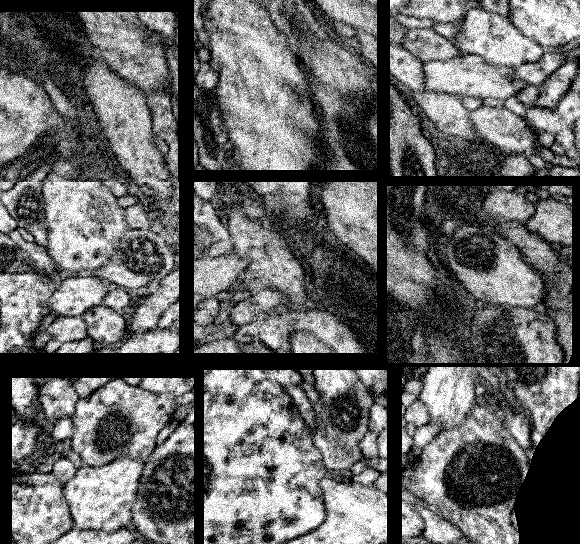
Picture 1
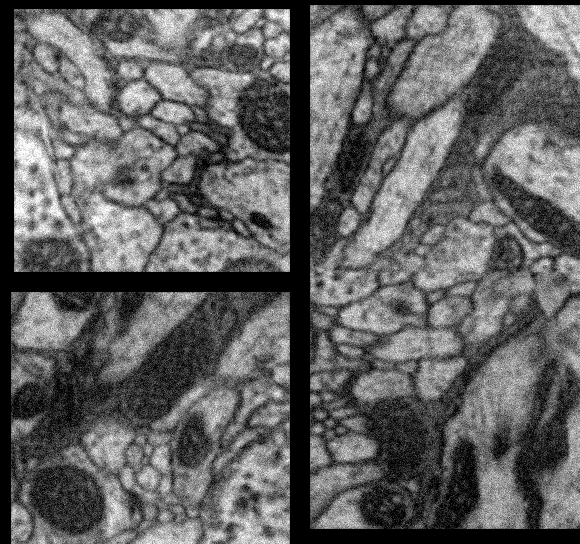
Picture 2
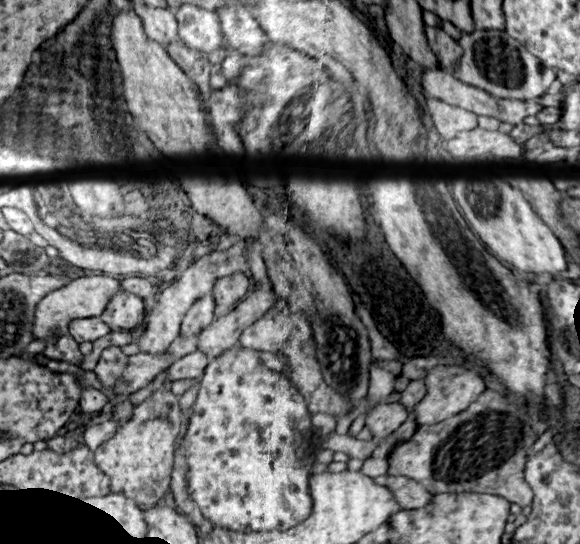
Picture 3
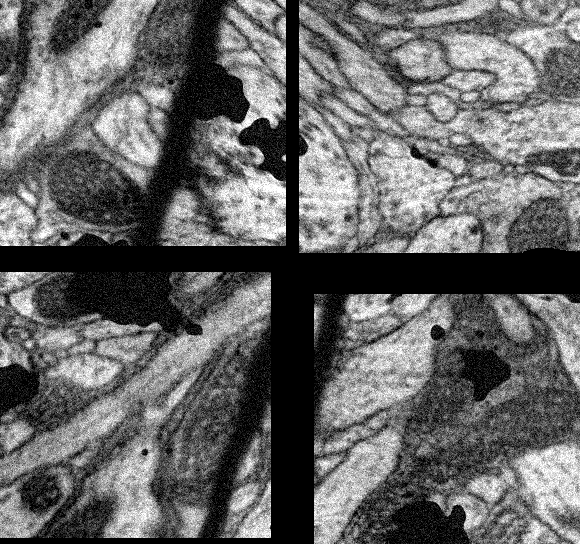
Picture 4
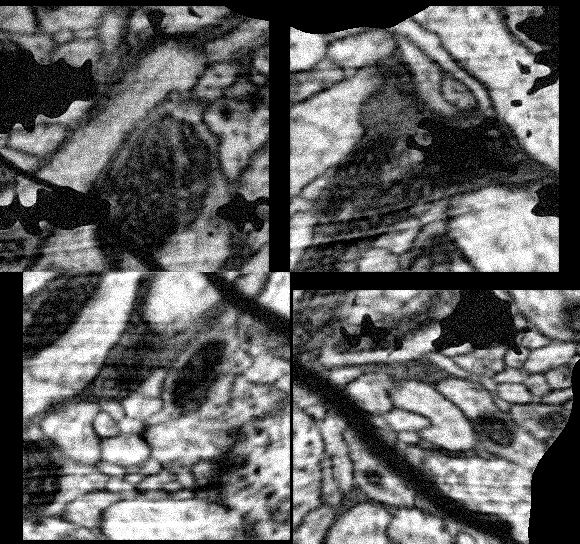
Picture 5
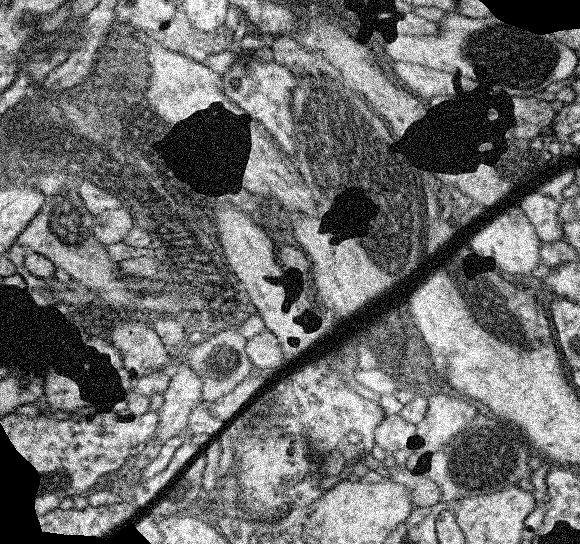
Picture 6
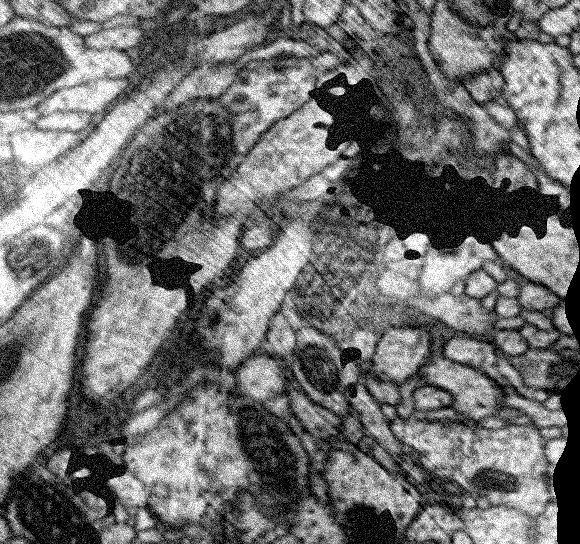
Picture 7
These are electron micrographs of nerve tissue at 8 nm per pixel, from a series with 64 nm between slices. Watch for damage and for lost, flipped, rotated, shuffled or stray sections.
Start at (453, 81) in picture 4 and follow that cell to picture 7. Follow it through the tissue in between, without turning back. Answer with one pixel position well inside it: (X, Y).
(427, 398)

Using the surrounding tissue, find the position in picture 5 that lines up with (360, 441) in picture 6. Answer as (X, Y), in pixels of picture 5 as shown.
(170, 461)

